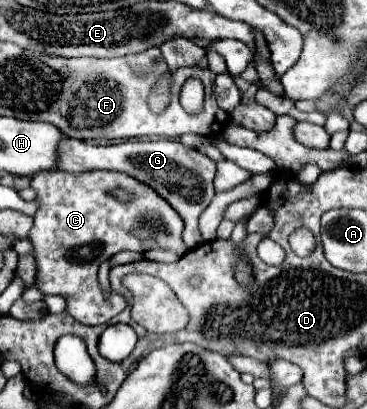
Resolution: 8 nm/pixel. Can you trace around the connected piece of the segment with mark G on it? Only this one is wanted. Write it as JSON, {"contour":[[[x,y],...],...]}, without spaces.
{"contour":[[[64,137],[58,147],[58,169],[64,171],[90,171],[90,169],[114,169],[132,175],[160,193],[184,219],[182,241],[188,249],[202,243],[198,231],[198,217],[210,205],[214,197],[214,173],[216,163],[192,147],[182,145],[176,139],[128,139],[116,145],[90,145],[86,141]]]}

